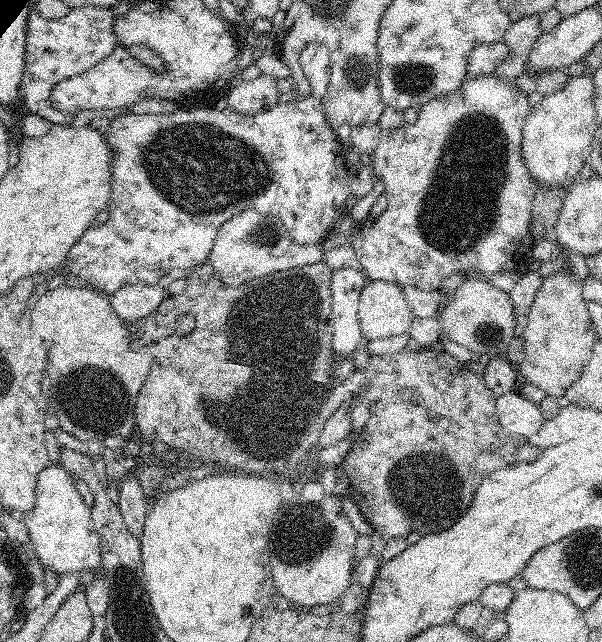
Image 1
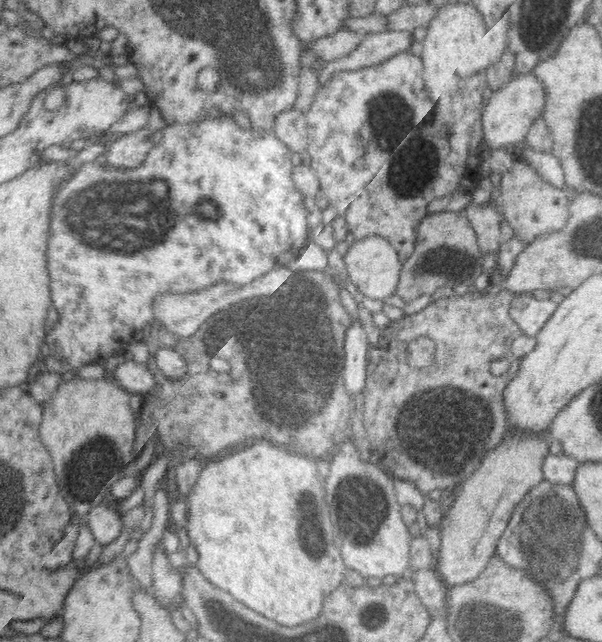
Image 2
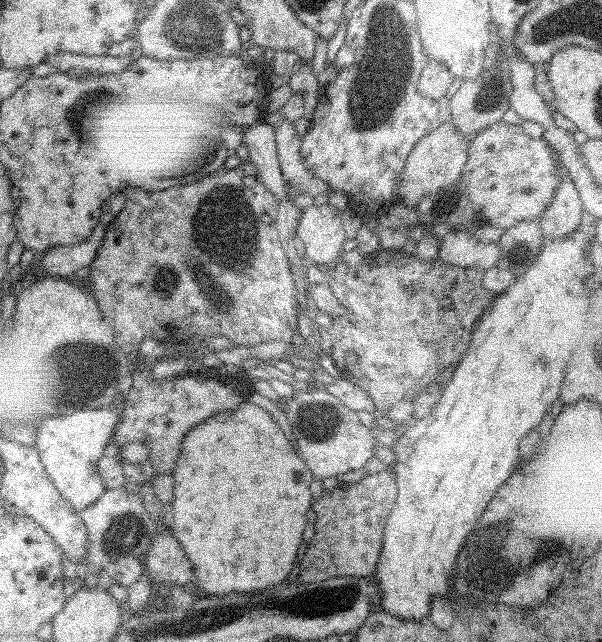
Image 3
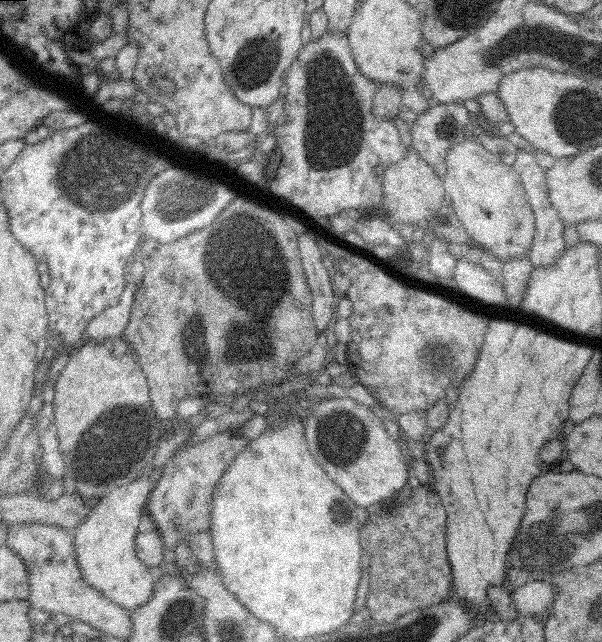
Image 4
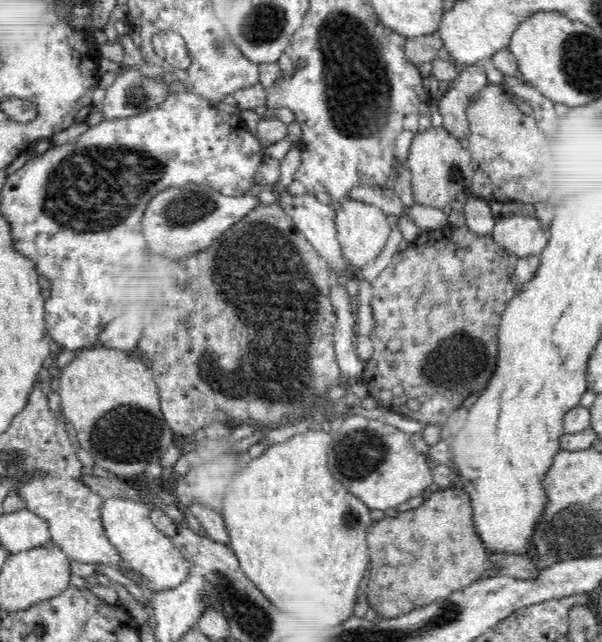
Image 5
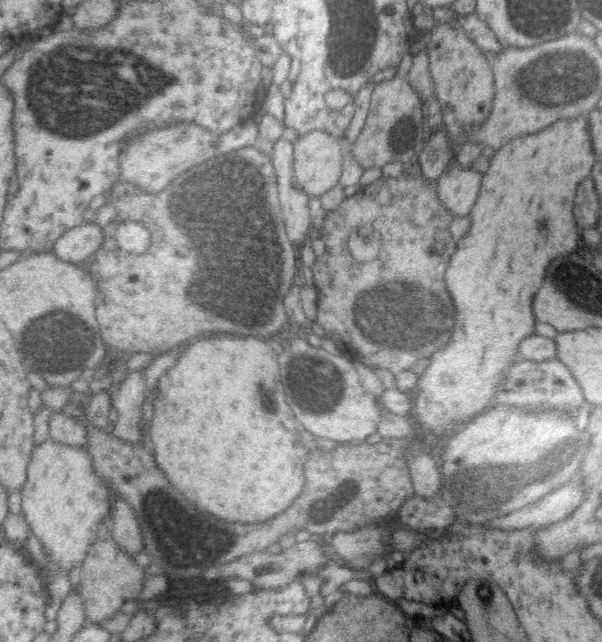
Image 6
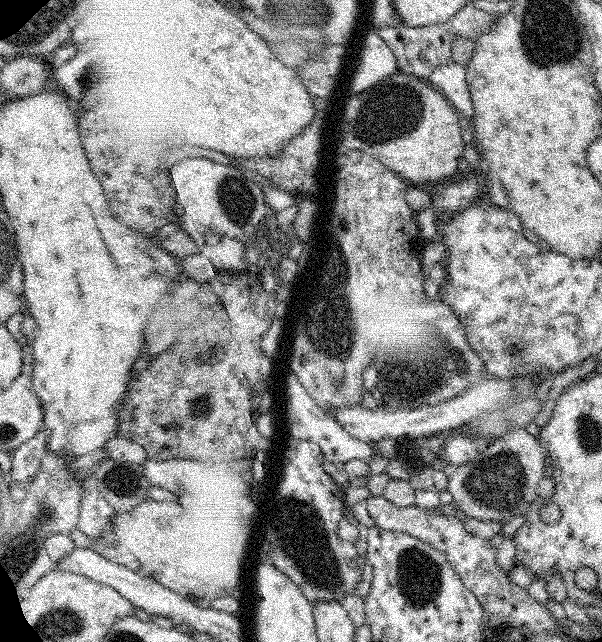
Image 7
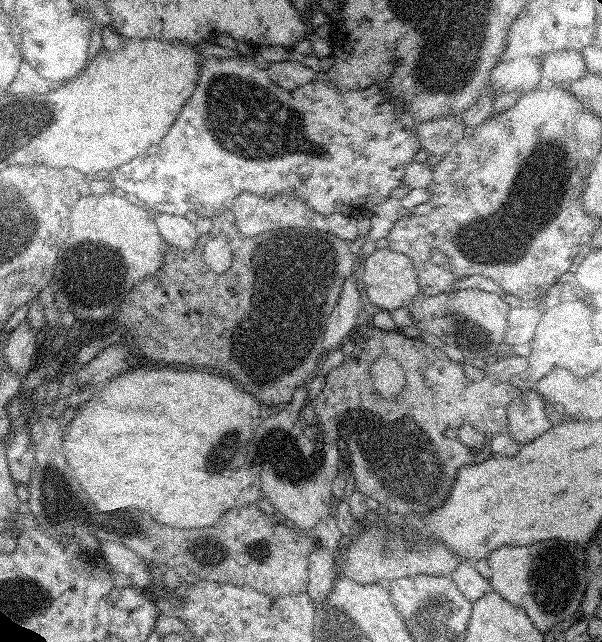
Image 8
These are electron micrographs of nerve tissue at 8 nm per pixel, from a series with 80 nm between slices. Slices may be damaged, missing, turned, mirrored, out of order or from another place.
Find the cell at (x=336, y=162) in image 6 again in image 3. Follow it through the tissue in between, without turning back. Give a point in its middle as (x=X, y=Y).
(x=321, y=233)

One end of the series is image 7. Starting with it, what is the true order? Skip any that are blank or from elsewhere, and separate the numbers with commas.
7, 3, 4, 5, 1, 6, 8, 2

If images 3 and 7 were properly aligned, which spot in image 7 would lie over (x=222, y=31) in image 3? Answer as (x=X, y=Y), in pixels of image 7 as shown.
(x=474, y=490)

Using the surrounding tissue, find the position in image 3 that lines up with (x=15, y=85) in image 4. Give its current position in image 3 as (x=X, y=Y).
(x=36, y=17)

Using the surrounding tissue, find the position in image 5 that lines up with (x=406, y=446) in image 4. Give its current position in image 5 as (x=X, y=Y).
(x=424, y=450)

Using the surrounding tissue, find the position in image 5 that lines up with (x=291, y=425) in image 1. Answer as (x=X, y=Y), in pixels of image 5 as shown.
(x=307, y=373)

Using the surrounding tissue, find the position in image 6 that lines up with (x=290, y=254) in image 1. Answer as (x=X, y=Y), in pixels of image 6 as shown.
(x=207, y=142)

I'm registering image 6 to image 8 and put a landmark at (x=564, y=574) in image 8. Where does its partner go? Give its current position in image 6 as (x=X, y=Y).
(x=586, y=278)

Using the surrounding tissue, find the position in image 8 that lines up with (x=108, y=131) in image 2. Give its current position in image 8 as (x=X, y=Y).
(x=281, y=51)

